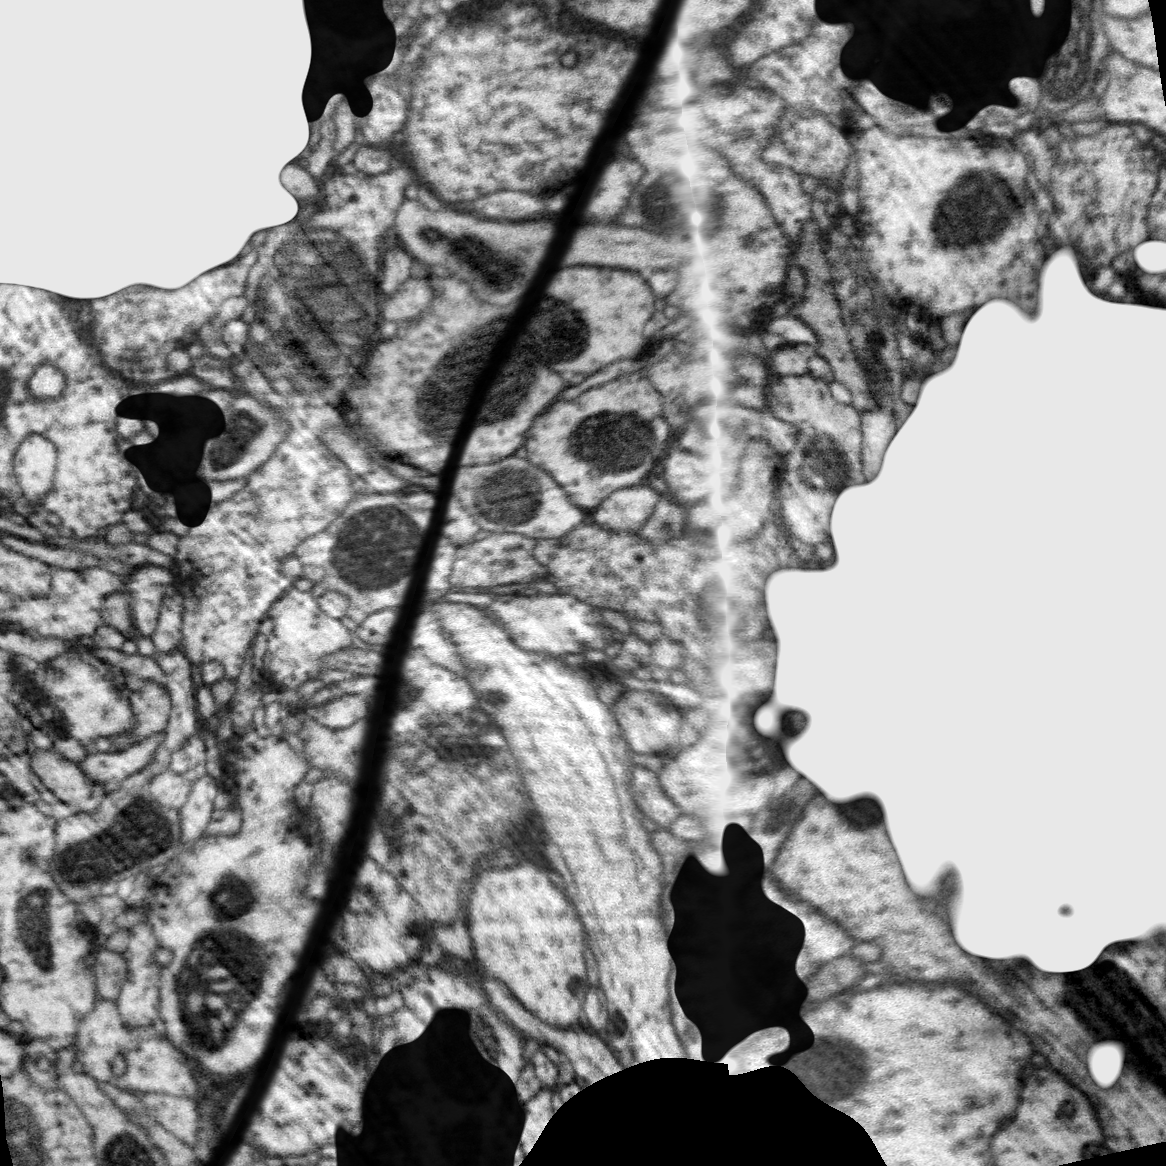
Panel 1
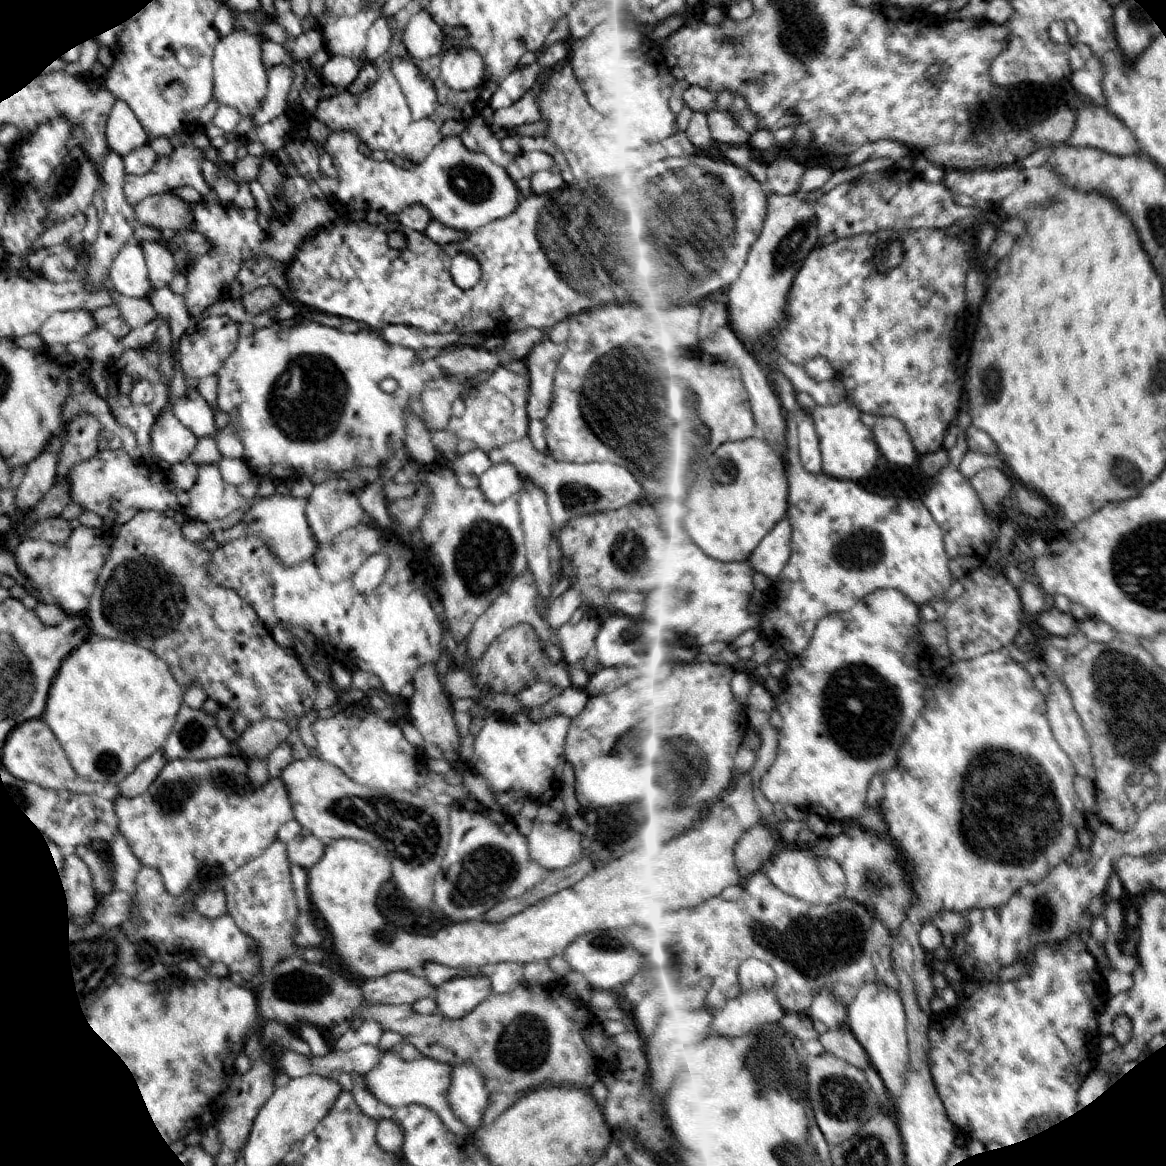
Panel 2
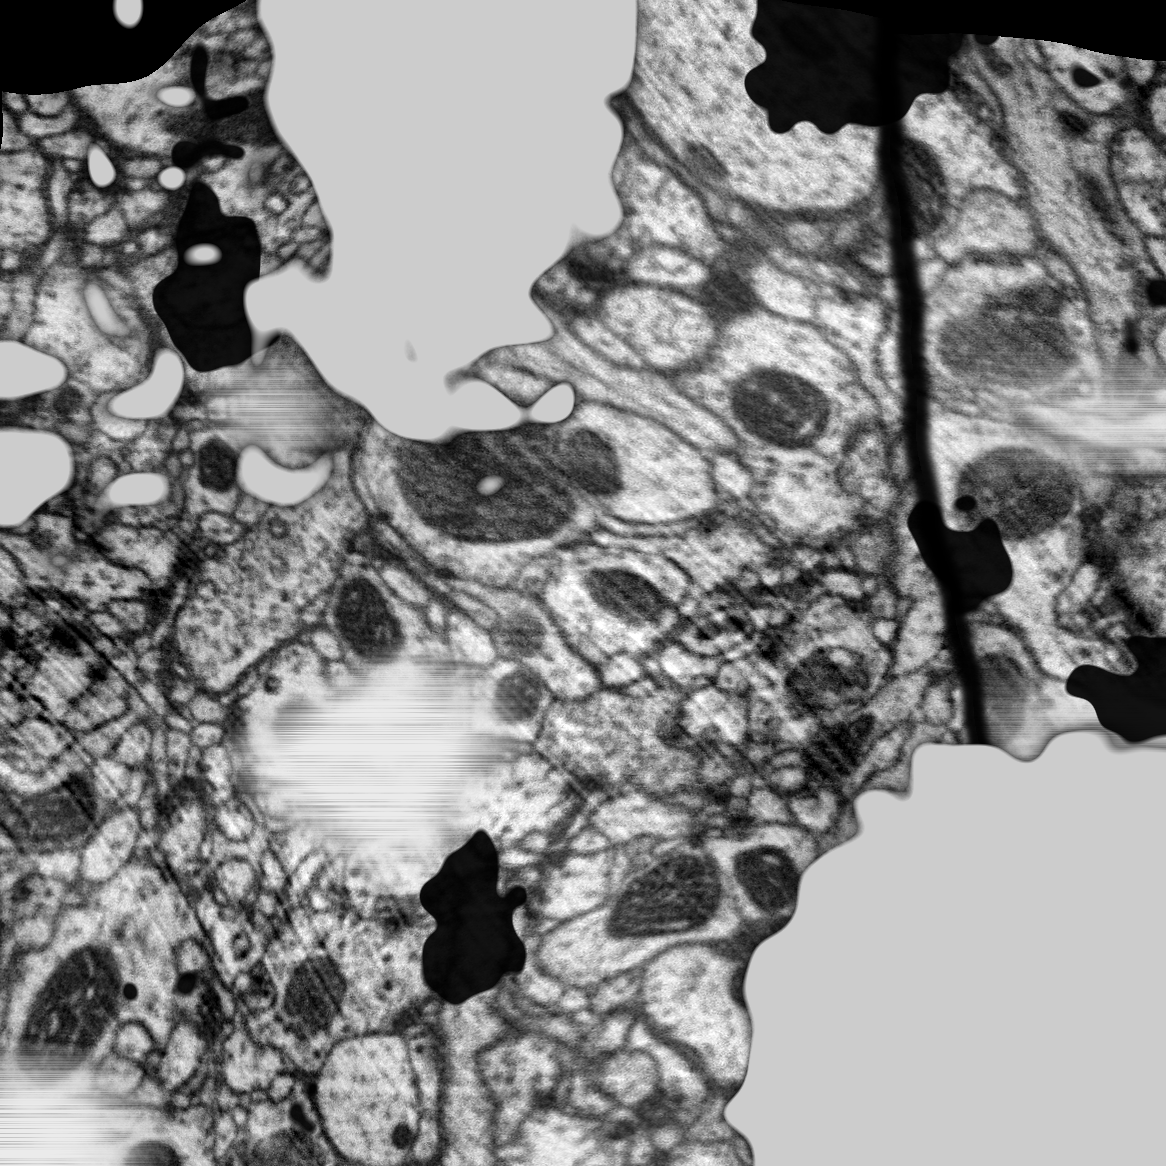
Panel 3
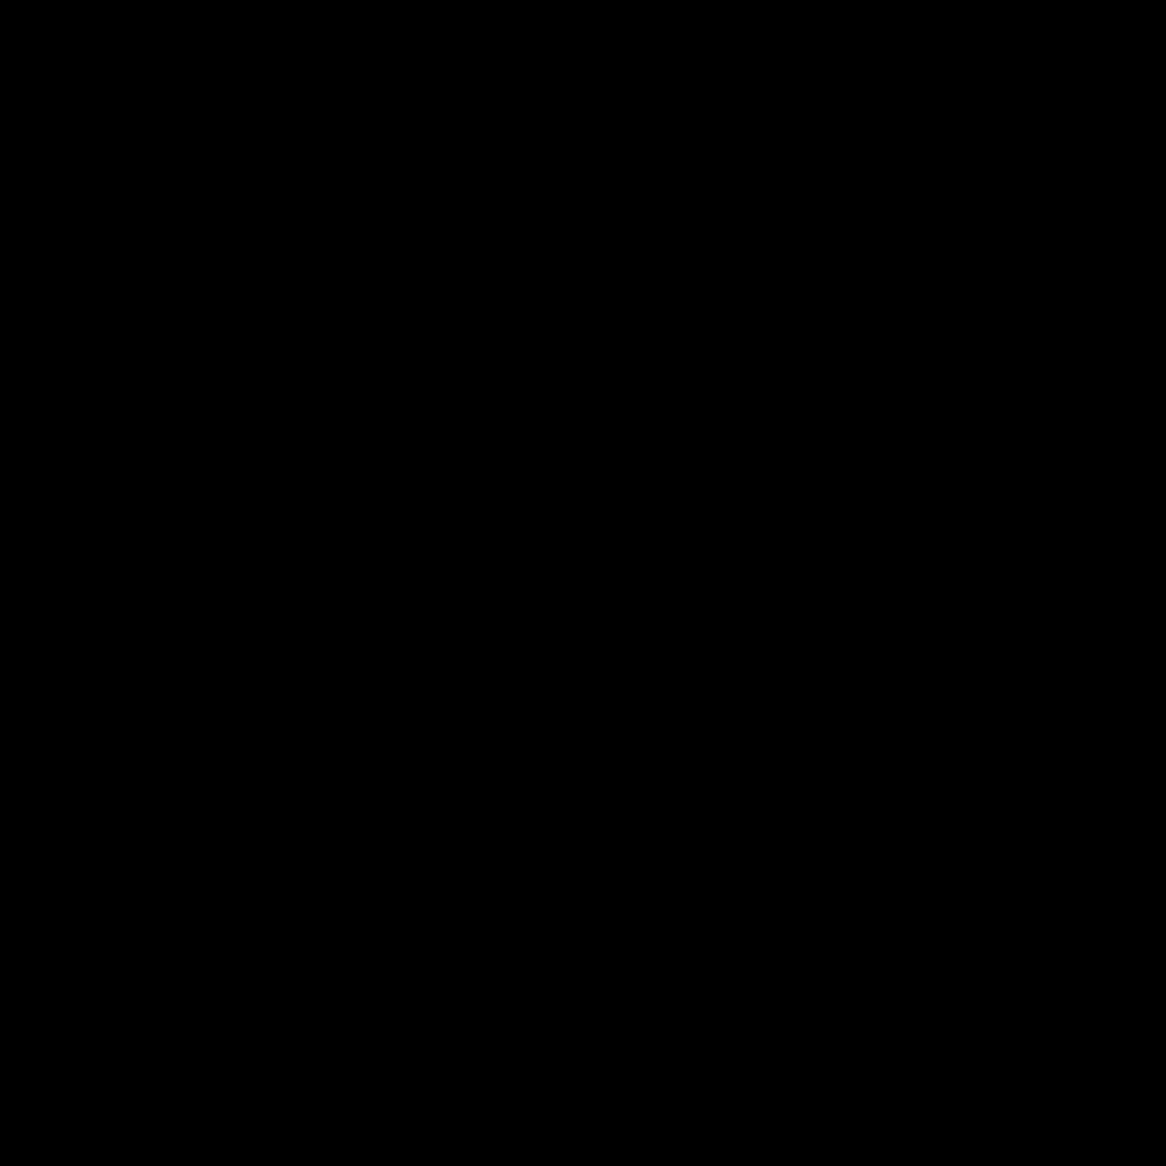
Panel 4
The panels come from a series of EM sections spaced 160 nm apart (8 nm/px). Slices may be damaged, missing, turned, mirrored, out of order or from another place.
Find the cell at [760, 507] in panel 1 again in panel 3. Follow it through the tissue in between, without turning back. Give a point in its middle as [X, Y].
[727, 712]

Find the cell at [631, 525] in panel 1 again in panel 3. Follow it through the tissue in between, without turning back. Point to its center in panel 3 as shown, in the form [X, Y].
[623, 670]

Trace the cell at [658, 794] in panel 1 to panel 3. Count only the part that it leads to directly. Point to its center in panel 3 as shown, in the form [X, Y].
[537, 990]

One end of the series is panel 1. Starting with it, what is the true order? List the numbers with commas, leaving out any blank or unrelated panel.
1, 3, 2

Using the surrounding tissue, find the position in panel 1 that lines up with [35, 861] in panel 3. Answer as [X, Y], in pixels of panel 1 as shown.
[123, 879]

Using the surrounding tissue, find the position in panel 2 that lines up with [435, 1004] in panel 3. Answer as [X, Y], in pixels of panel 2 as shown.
[227, 720]

